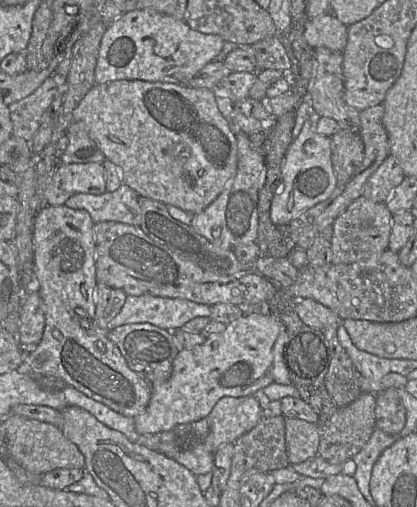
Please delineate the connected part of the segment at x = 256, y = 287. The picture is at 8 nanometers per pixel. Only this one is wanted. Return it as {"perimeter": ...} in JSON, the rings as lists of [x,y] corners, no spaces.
{"perimeter":[[[112,221],[100,222],[94,225],[94,236],[97,284],[102,283],[112,288],[121,289],[126,295],[179,298],[209,306],[218,303],[233,304],[244,307],[247,313],[260,306],[265,308],[268,301],[280,288],[277,284],[257,273],[228,276],[203,270],[193,262],[181,258],[165,246],[154,242],[143,232],[140,226]]]}

